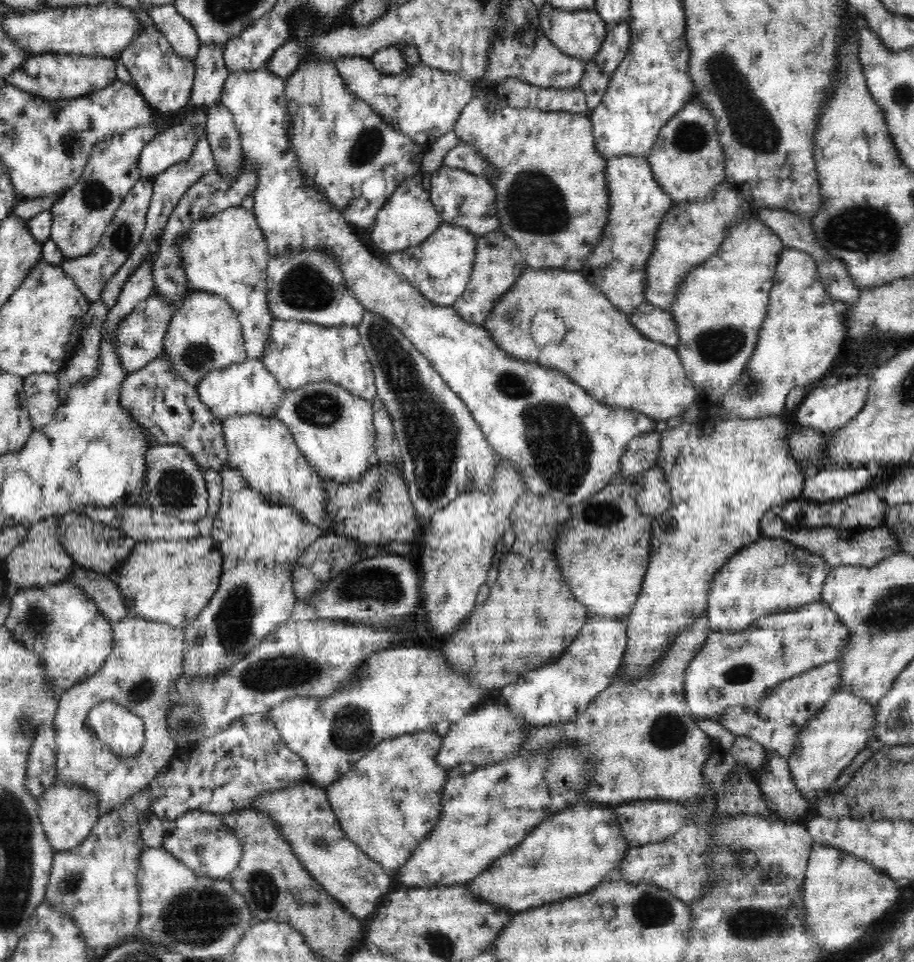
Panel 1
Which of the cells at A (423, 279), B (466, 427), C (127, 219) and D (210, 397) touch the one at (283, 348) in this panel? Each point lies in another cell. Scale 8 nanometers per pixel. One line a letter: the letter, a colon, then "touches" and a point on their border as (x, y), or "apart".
A: apart
B: touches (368, 359)
C: apart
D: touches (272, 375)

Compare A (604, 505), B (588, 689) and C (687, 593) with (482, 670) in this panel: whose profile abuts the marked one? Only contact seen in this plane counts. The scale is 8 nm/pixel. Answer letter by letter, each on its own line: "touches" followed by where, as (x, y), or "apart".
A: touches (561, 570)
B: touches (552, 660)
C: apart

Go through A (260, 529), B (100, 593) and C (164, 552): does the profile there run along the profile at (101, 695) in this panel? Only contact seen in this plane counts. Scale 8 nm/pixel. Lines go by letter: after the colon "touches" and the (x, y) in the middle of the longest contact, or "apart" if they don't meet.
A: touches (184, 650)
B: touches (121, 619)
C: touches (156, 621)

